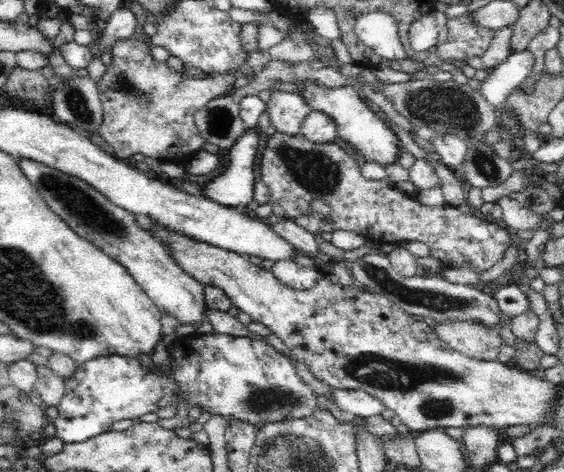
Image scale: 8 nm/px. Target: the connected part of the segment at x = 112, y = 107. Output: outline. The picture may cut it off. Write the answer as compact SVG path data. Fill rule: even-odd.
M300 26L287 34L286 39L278 45L263 52L250 53L246 64L238 67L238 71L230 75L206 74L205 78L188 78L183 73L171 71L167 63L160 63L152 57L152 48L139 37L116 40L111 48L113 62L96 82L103 106L103 123L98 134L112 145L115 157L120 160L145 155L146 159L157 159L158 163L176 163L178 167L184 167L192 155L206 147L205 135L195 125L195 114L212 99L227 91L234 91L236 88L232 85L238 77L257 74L271 62L307 63L315 59L316 51L324 54L324 67L336 70L336 67L342 66L330 40ZM306 37L316 45L308 43Z

